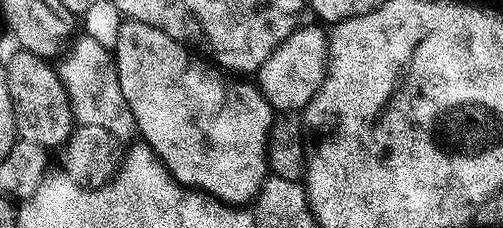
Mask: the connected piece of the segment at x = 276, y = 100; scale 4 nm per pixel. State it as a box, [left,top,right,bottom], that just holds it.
[258,26,328,112]

